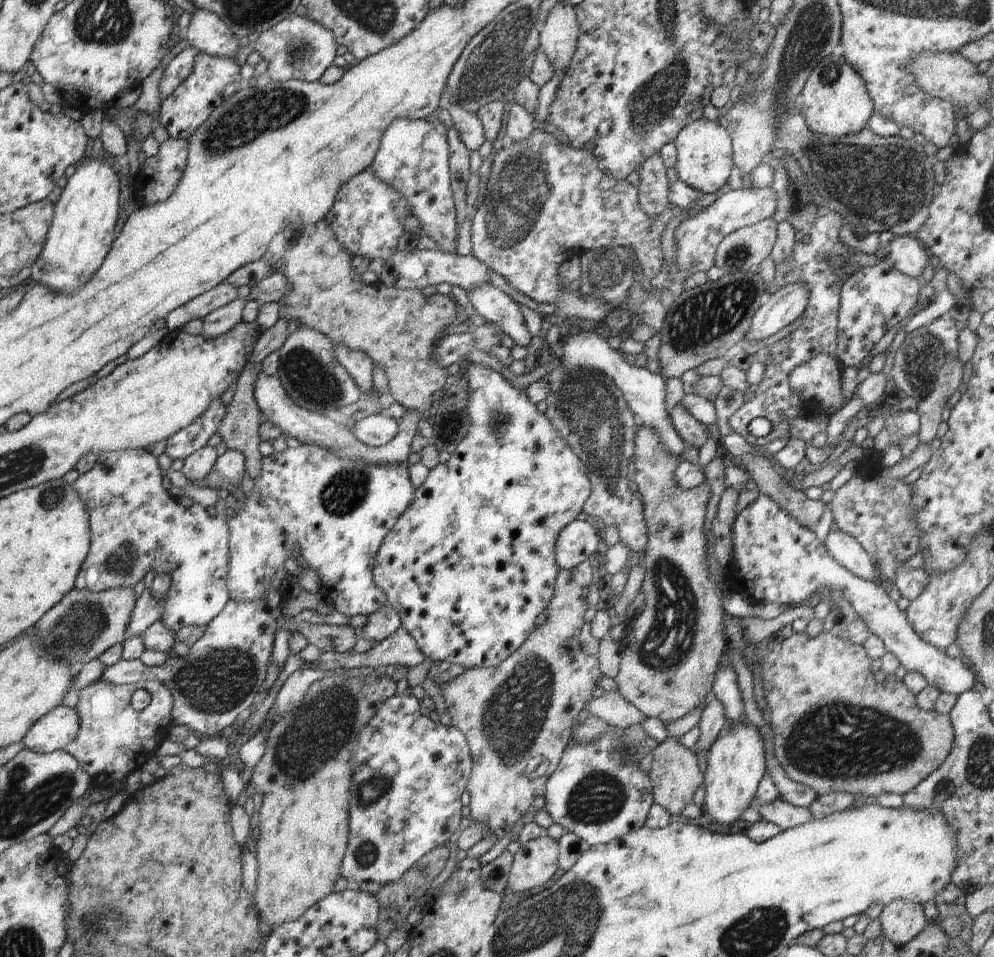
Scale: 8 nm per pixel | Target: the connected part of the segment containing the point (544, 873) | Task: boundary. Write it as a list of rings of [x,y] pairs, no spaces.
[[[548,835],[522,842],[513,856],[513,863],[508,877],[508,886],[514,892],[528,892],[536,886],[546,884],[559,868],[559,844]]]

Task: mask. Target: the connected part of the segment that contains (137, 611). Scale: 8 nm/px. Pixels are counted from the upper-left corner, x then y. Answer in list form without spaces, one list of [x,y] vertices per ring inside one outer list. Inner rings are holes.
[[[146,589],[142,595],[137,598],[133,606],[125,632],[125,640],[140,637],[151,624],[154,624],[160,619],[165,602],[166,598],[154,598],[151,590]]]

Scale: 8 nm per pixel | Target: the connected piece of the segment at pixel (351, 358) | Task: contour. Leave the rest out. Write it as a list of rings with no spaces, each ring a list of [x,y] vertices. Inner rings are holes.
[[[336,345],[334,354],[366,398],[366,392],[373,388],[372,369],[375,362],[365,352],[349,349],[346,345]]]

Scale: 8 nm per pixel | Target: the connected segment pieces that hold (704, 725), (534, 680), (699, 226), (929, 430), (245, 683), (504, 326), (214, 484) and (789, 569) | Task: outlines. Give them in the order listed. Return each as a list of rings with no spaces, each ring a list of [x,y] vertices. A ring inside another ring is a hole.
[[[710,695],[699,722],[700,734],[695,746],[696,756],[701,750],[709,750],[709,746],[716,740],[720,732],[726,728],[726,721],[724,706],[718,698]]]
[[[586,560],[582,561],[578,566],[571,569],[560,569],[557,574],[554,594],[551,598],[548,610],[547,620],[540,626],[536,626],[532,629],[532,632],[528,635],[528,638],[522,643],[522,646],[514,654],[505,658],[497,667],[486,667],[481,669],[466,669],[462,674],[453,678],[446,683],[446,688],[442,691],[442,695],[445,700],[446,711],[452,718],[452,724],[458,730],[462,731],[462,734],[466,737],[471,750],[471,759],[473,762],[470,778],[466,787],[468,794],[470,795],[470,817],[465,824],[478,824],[485,825],[488,834],[495,834],[498,838],[501,838],[506,832],[509,832],[514,824],[522,818],[522,815],[526,811],[532,809],[532,802],[542,796],[545,793],[545,784],[548,778],[552,776],[554,770],[559,765],[563,750],[571,740],[572,724],[576,722],[578,714],[587,708],[589,702],[594,699],[592,697],[592,690],[597,687],[597,681],[603,674],[600,672],[598,659],[592,655],[587,655],[581,647],[579,636],[581,628],[584,626],[584,612],[589,608],[586,602],[586,596],[588,596],[588,587],[593,584],[592,576],[594,576],[596,561]]]
[[[770,187],[742,188],[730,190],[716,197],[707,207],[691,214],[686,222],[681,222],[675,232],[677,246],[676,258],[679,264],[679,273],[674,284],[668,284],[673,296],[678,296],[685,289],[685,280],[695,272],[707,273],[715,265],[715,254],[720,242],[730,233],[738,229],[756,224],[764,219],[770,219],[776,210],[776,191]]]
[[[948,316],[937,318],[922,328],[905,334],[897,350],[889,377],[894,379],[899,395],[912,395],[918,401],[916,412],[920,416],[920,443],[930,444],[936,438],[942,421],[941,412],[948,405],[948,399],[963,382],[963,368],[958,356],[959,332]]]
[[[268,589],[262,596],[251,601],[230,599],[226,606],[207,625],[204,636],[197,640],[184,657],[170,654],[169,659],[159,667],[146,666],[140,659],[125,661],[120,659],[116,664],[106,667],[99,680],[113,685],[135,683],[156,679],[164,683],[173,696],[172,724],[188,726],[191,733],[202,738],[217,737],[230,730],[236,720],[250,708],[259,694],[264,690],[264,680],[268,664],[271,662],[274,632],[277,629],[277,618],[281,615],[281,594]]]
[[[492,283],[468,291],[468,296],[477,316],[500,327],[501,332],[506,333],[516,345],[532,351],[530,340],[533,337],[526,328],[518,302],[494,287]]]
[[[228,449],[225,454],[217,457],[216,464],[209,475],[201,481],[193,482],[193,484],[216,490],[222,489],[230,493],[236,488],[241,488],[244,473],[245,456],[241,452]]]
[[[760,495],[753,503],[741,510],[733,523],[732,558],[733,575],[750,580],[750,588],[733,588],[748,604],[786,604],[798,607],[807,604],[814,593],[828,596],[837,590],[853,604],[853,609],[866,623],[872,635],[879,636],[888,652],[895,654],[906,670],[914,670],[935,686],[941,693],[958,696],[972,690],[977,678],[970,667],[960,659],[948,656],[946,652],[922,640],[910,623],[905,611],[890,599],[888,593],[875,582],[865,581],[837,563],[827,551],[813,530],[796,522],[778,503]]]

